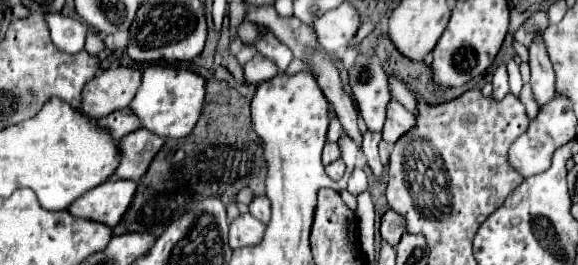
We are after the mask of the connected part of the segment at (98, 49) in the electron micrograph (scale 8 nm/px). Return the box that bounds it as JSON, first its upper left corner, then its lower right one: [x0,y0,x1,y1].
[85,30,105,56]

